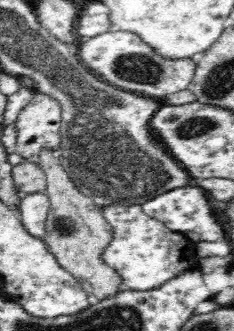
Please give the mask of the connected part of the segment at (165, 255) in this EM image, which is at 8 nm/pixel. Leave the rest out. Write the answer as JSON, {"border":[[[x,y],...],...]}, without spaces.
{"border":[[[104,205],[102,212],[113,229],[113,240],[105,248],[103,260],[120,275],[123,290],[158,289],[172,278],[199,269],[194,244],[183,234],[173,232],[159,220],[148,216],[141,205]]]}

